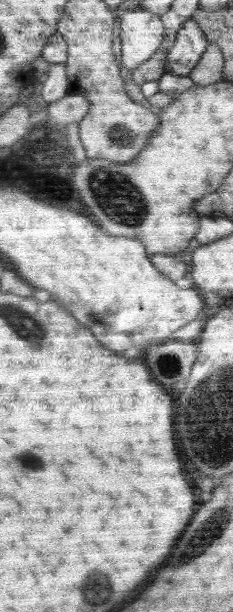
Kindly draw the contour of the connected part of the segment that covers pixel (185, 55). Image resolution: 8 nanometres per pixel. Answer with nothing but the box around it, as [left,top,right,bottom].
[166,17,208,76]

